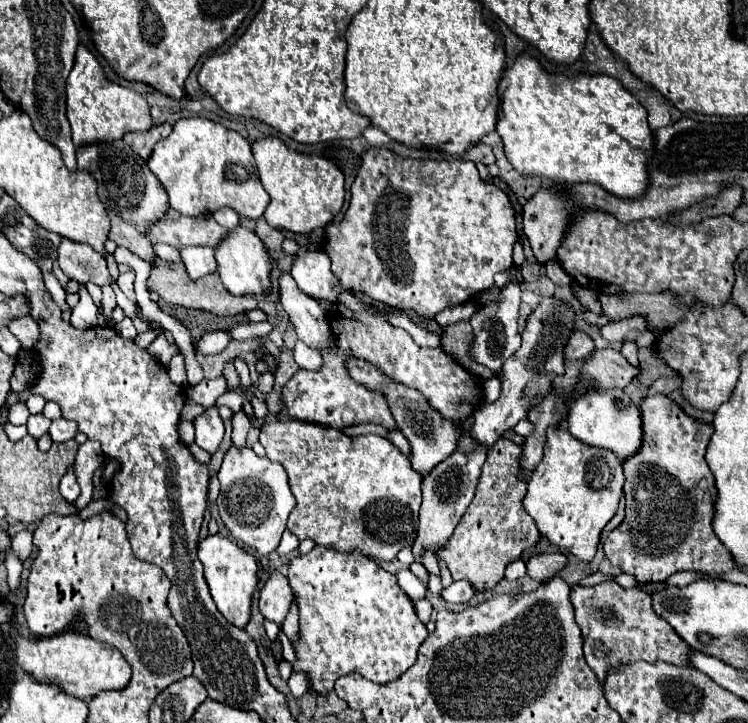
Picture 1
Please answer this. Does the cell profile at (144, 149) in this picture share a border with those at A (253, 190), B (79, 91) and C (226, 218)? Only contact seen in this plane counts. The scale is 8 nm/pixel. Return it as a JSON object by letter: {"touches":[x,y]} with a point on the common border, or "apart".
{"A":{"touches":[158,141]},"B":{"touches":[139,131]},"C":"apart"}

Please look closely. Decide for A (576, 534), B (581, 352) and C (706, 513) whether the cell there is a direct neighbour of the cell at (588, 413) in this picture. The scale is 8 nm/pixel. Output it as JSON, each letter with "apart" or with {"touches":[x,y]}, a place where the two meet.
{"A":{"touches":[592,445]},"B":"apart","C":{"touches":[642,435]}}

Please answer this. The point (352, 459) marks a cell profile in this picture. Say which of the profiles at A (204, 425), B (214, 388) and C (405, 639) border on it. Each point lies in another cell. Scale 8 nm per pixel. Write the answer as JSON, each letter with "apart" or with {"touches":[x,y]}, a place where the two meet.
{"A":"apart","B":"apart","C":{"touches":[346,552]}}

